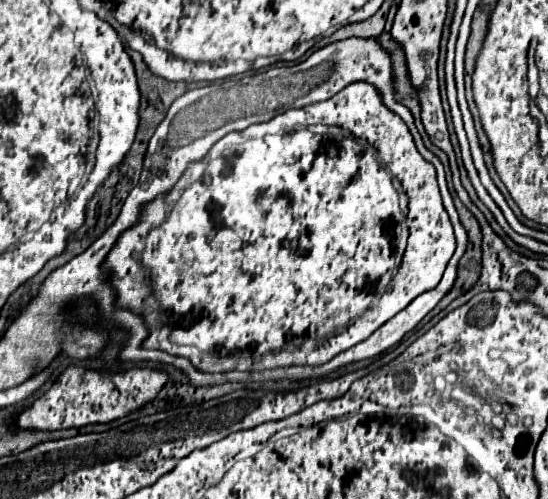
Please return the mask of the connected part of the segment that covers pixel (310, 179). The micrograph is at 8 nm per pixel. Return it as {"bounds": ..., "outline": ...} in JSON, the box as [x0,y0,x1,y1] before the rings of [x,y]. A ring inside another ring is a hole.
{"bounds":[104,81,456,373],"outline":[[[358,81],[358,83],[348,85],[344,91],[340,91],[338,95],[334,95],[328,101],[320,101],[320,103],[312,103],[302,109],[286,111],[284,115],[276,115],[268,122],[257,123],[243,131],[235,131],[222,137],[212,147],[208,157],[204,157],[200,163],[190,165],[186,175],[180,177],[180,181],[176,183],[176,187],[170,193],[161,195],[152,203],[142,207],[139,223],[120,235],[118,243],[114,245],[114,249],[108,253],[108,257],[104,261],[104,269],[112,273],[112,285],[117,294],[116,306],[130,309],[133,313],[142,315],[146,321],[149,330],[149,335],[144,341],[146,349],[160,349],[170,355],[182,355],[182,357],[190,359],[198,371],[210,371],[210,373],[234,371],[234,369],[236,371],[264,371],[264,369],[288,367],[288,365],[322,365],[322,363],[330,361],[334,355],[364,341],[380,325],[384,325],[398,311],[402,311],[420,293],[430,291],[440,283],[442,273],[444,273],[454,249],[456,249],[454,231],[452,231],[448,213],[444,211],[442,199],[440,199],[434,167],[428,161],[424,161],[422,155],[416,151],[412,135],[410,135],[408,127],[404,125],[404,121],[380,103],[380,93],[370,83]]]}

